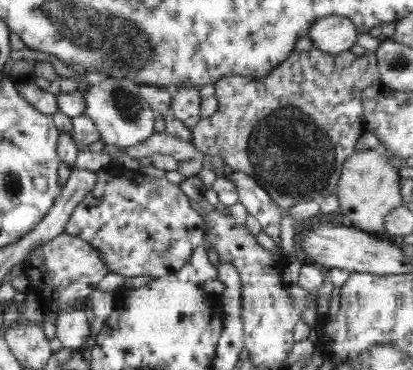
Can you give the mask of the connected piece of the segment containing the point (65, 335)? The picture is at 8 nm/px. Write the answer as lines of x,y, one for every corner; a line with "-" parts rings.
68,309
66,313
54,318
56,323
56,337
64,348
82,349
90,335
90,322
83,309

